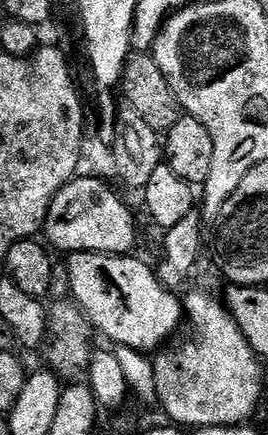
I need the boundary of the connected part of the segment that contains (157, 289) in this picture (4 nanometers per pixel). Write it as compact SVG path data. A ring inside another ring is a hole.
M77 251L66 256L68 273L71 274L71 296L81 310L87 314L92 328L107 339L128 347L131 351L151 351L155 353L168 342L167 338L174 333L185 319L185 307L174 290L159 280L156 268L151 267L131 255L98 255L88 251Z

